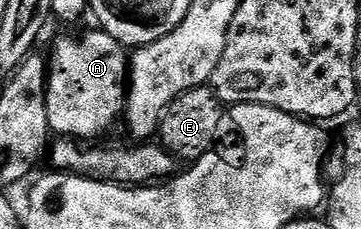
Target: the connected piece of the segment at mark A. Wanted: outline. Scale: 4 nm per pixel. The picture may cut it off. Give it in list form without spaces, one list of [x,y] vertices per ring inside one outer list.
[[[94,27],[94,30],[91,33],[82,33],[79,37],[62,37],[58,42],[54,45],[54,50],[51,53],[48,53],[48,76],[46,79],[46,110],[48,111],[48,123],[50,124],[51,134],[57,135],[58,137],[72,137],[75,139],[81,139],[87,143],[93,142],[95,139],[102,139],[98,137],[102,137],[106,132],[109,131],[110,128],[113,127],[114,124],[119,124],[120,118],[123,116],[125,107],[126,107],[126,90],[128,88],[128,49],[127,46],[121,45],[119,41],[116,39],[112,39],[112,35],[108,35],[107,33],[102,32],[101,28]]]

